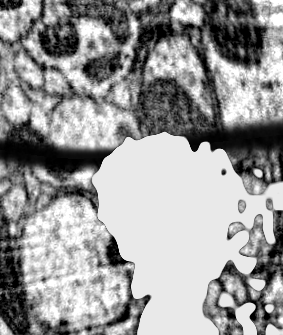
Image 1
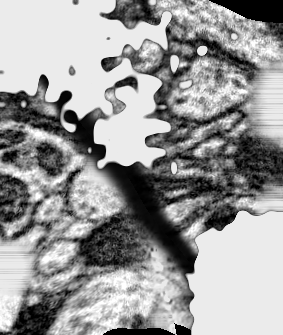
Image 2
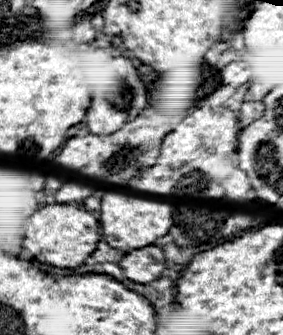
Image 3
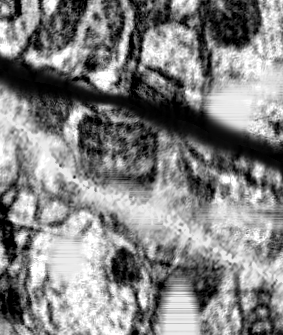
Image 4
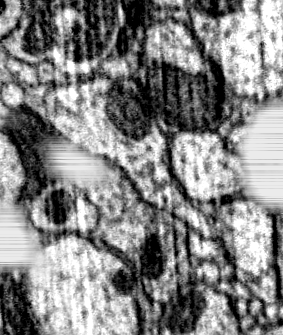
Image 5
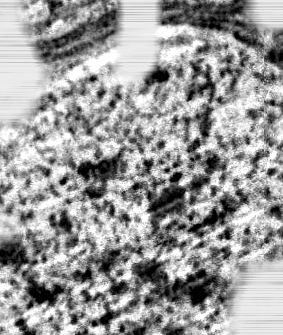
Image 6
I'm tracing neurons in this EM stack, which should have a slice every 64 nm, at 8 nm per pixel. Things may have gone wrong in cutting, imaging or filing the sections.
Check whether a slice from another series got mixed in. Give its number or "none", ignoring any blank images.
6

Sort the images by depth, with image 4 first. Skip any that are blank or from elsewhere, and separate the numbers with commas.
4, 2, 1, 3, 5

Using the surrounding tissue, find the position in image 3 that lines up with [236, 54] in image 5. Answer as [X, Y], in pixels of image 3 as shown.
[236, 268]

